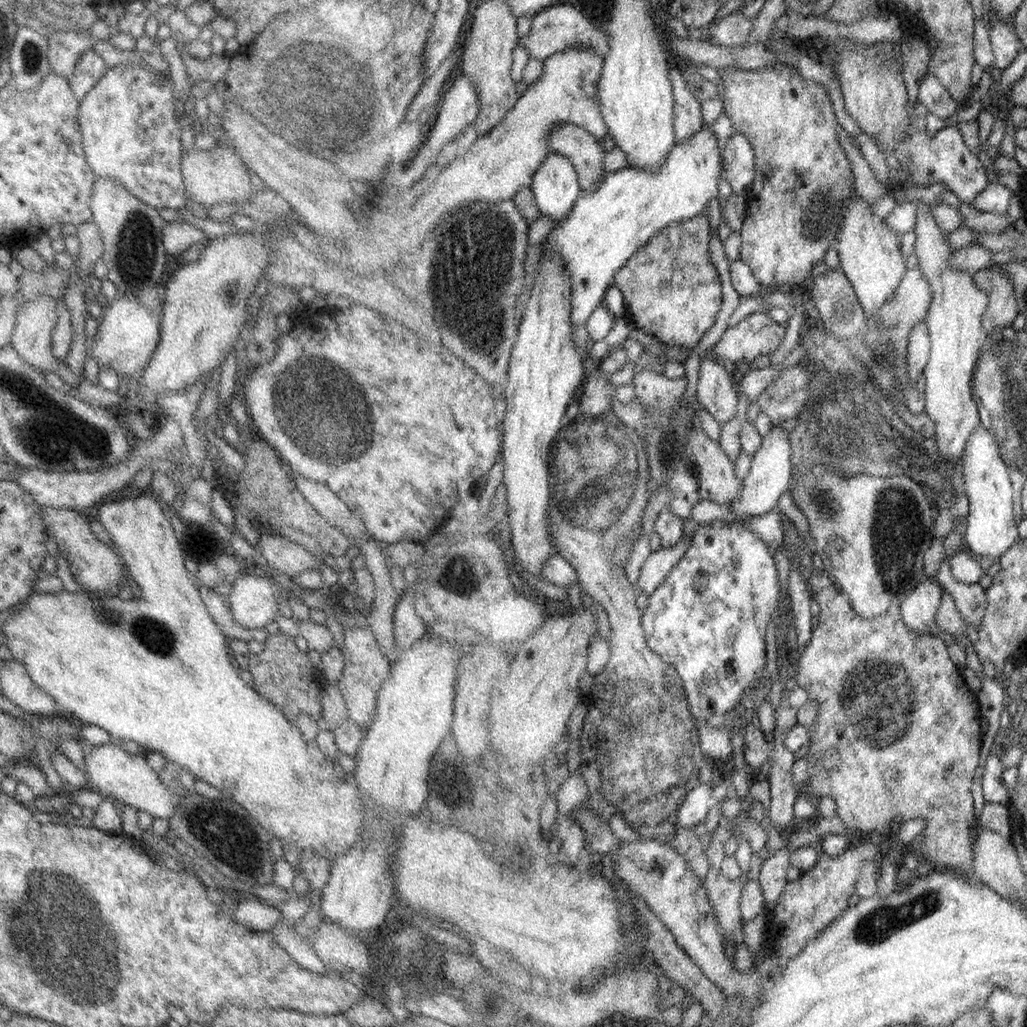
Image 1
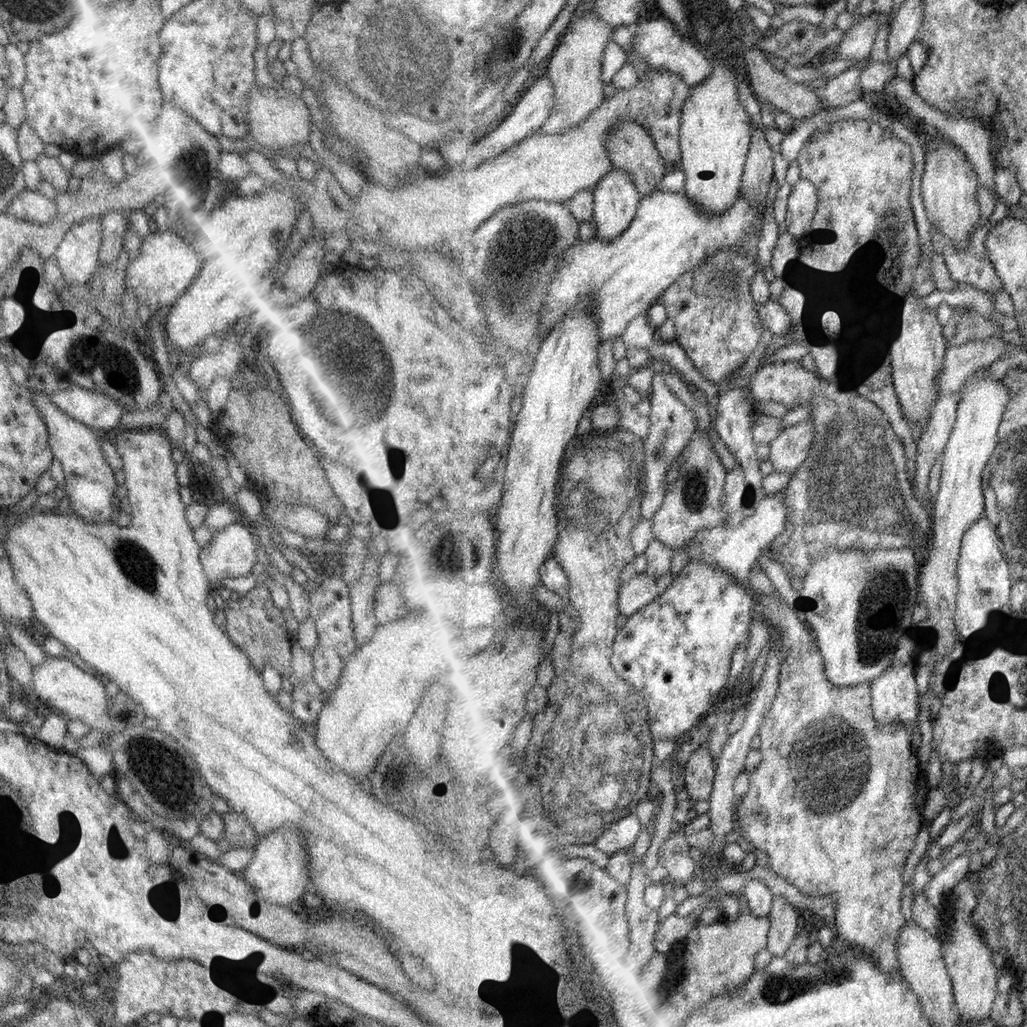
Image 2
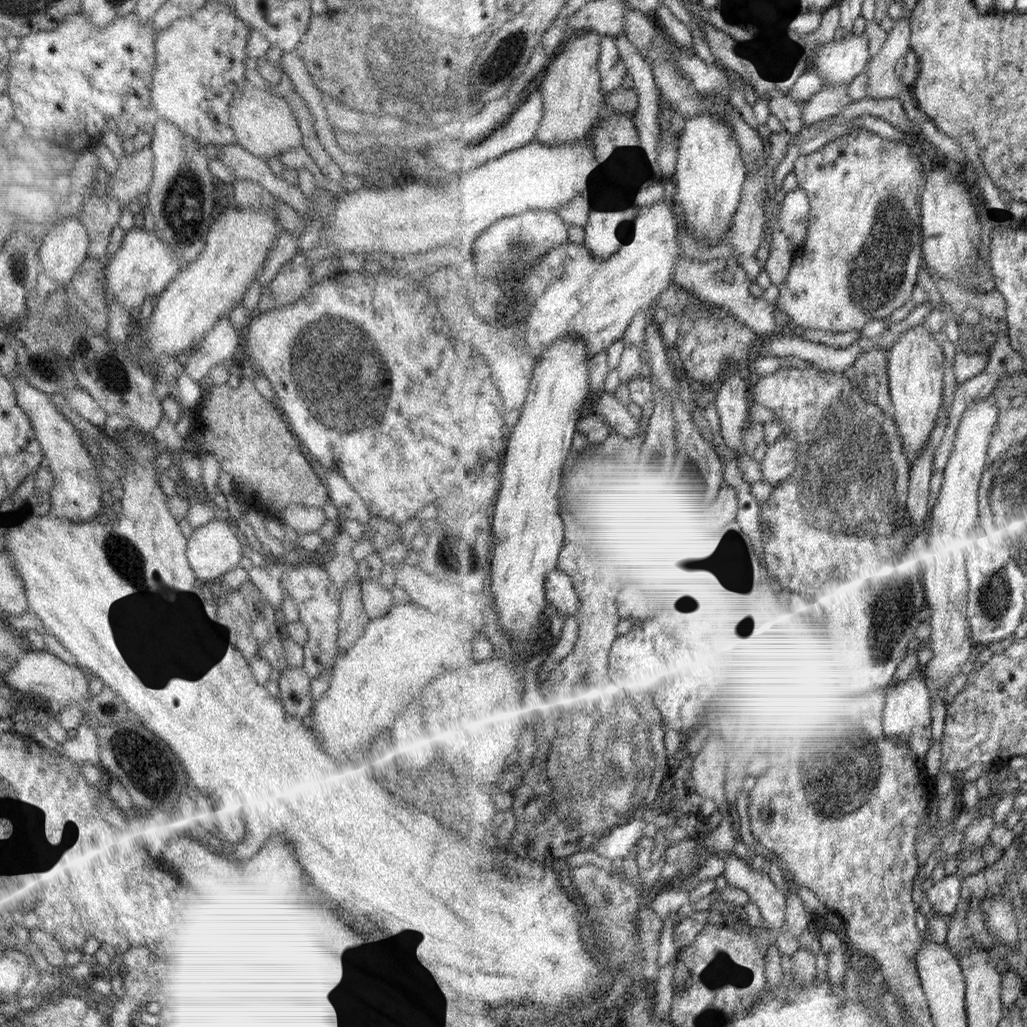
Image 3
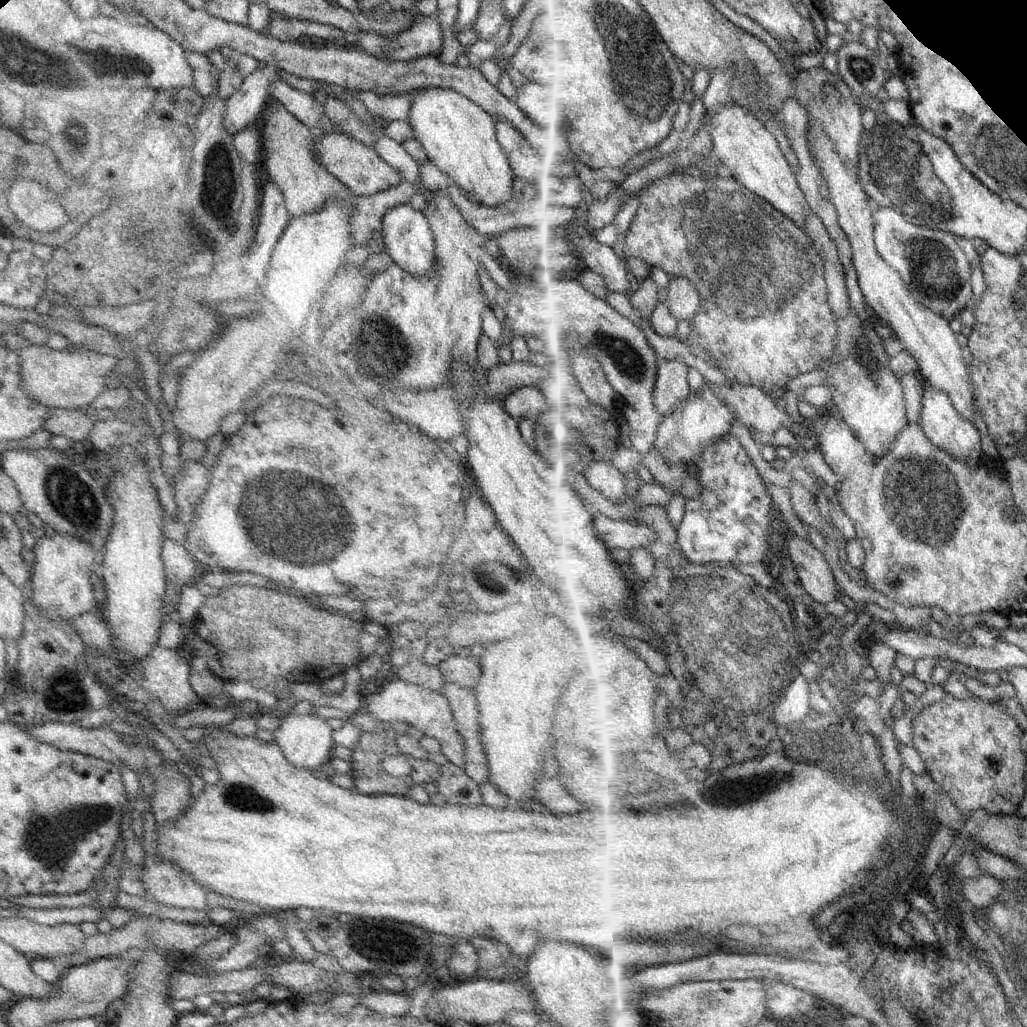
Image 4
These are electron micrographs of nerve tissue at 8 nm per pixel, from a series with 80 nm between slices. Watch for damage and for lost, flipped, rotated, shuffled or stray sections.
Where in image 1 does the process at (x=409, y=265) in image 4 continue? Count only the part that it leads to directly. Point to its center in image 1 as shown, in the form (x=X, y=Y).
(x=558, y=186)

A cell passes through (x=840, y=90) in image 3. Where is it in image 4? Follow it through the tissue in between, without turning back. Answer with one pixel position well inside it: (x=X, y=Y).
(x=492, y=18)

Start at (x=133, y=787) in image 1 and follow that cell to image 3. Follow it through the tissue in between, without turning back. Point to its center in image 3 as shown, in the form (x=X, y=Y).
(x=38, y=673)

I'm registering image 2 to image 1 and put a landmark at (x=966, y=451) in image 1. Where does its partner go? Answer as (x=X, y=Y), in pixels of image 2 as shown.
(x=966, y=538)

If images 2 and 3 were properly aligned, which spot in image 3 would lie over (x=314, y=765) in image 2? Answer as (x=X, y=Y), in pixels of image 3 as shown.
(x=305, y=762)

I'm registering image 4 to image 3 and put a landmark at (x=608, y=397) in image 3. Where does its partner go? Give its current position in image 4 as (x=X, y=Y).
(x=516, y=365)

